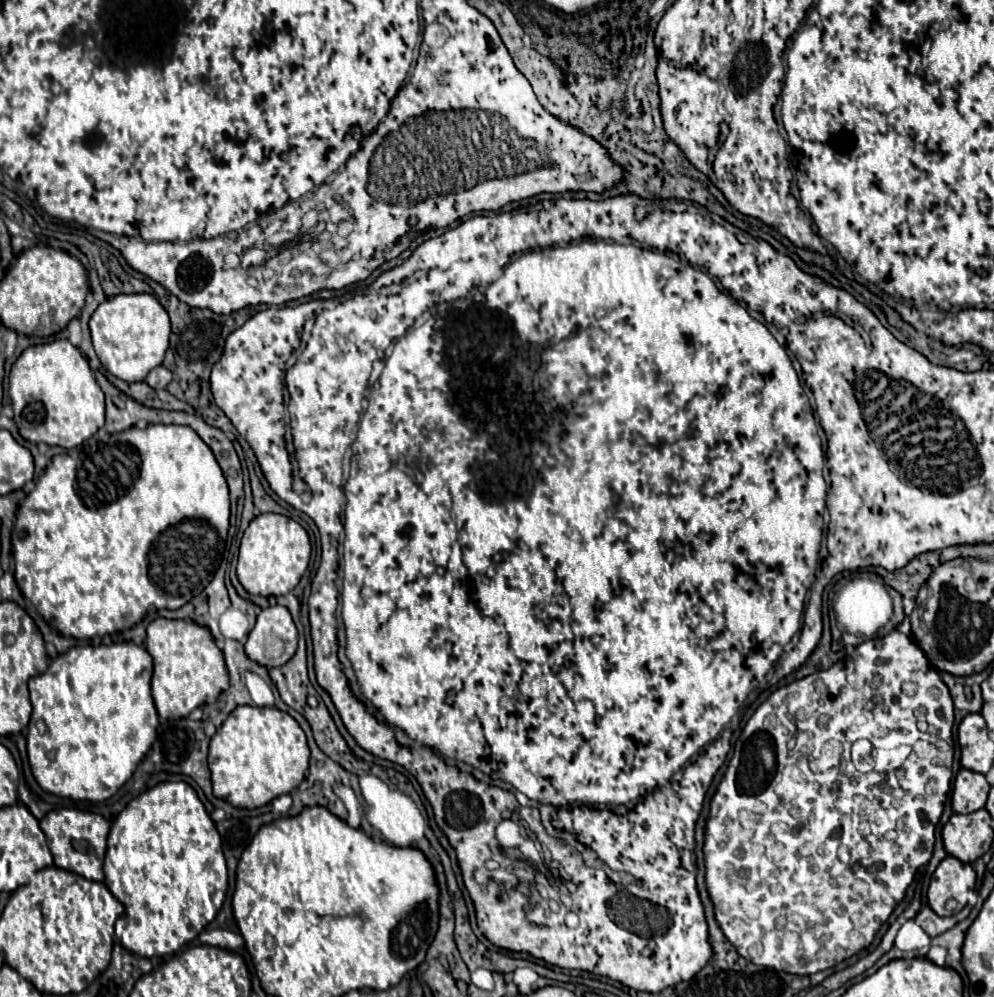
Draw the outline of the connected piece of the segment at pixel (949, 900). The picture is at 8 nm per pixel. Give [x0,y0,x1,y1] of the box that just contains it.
[929,856,975,916]

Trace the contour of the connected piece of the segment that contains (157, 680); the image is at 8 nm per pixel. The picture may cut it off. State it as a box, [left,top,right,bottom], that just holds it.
[147,618,229,718]

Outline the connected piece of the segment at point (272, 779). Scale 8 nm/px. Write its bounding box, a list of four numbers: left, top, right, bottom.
[209,706,309,808]

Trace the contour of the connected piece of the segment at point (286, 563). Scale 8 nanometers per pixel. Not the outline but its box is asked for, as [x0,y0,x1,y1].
[237,514,311,596]

